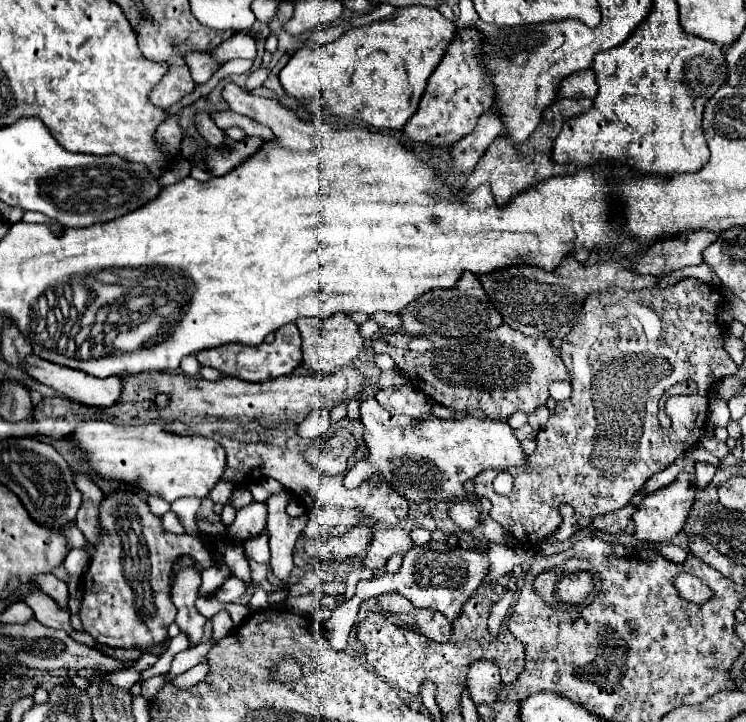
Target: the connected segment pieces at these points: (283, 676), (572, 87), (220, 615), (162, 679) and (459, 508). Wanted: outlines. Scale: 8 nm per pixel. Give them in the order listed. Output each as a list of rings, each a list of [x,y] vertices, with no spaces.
[[[284,658],[284,660],[278,664],[272,675],[272,678],[276,680],[292,682],[302,678],[302,668],[300,668],[300,664],[298,664],[294,658],[292,658],[292,660],[286,660],[286,658]]]
[[[592,68],[588,70],[580,70],[576,74],[570,74],[566,76],[562,82],[560,82],[560,88],[558,88],[558,94],[560,96],[566,96],[566,98],[596,98],[598,94],[598,84],[596,84],[596,74],[592,72]]]
[[[226,610],[218,612],[212,617],[213,629],[211,639],[214,642],[220,641],[222,638],[226,637],[236,626],[232,622],[230,615]]]
[[[158,674],[158,676],[152,676],[152,678],[144,680],[144,682],[142,682],[142,696],[144,696],[146,700],[152,700],[152,698],[164,688],[166,680],[168,680],[168,674]]]
[[[450,500],[448,516],[460,530],[474,530],[480,524],[478,506],[470,500]]]

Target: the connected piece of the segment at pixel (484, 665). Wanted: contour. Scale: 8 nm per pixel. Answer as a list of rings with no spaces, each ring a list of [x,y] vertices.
[[[484,658],[472,662],[466,674],[466,684],[468,684],[468,692],[474,704],[496,702],[496,692],[500,686],[498,666]]]

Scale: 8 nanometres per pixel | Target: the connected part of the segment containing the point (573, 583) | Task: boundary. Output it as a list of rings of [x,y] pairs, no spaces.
[[[580,572],[580,574],[568,574],[556,584],[556,594],[562,602],[582,602],[584,596],[588,596],[594,588],[592,574],[590,572]]]

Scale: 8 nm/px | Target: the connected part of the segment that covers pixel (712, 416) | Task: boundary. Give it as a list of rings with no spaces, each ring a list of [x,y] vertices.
[[[720,398],[711,399],[708,407],[708,419],[718,427],[726,427],[730,421],[728,402]]]

